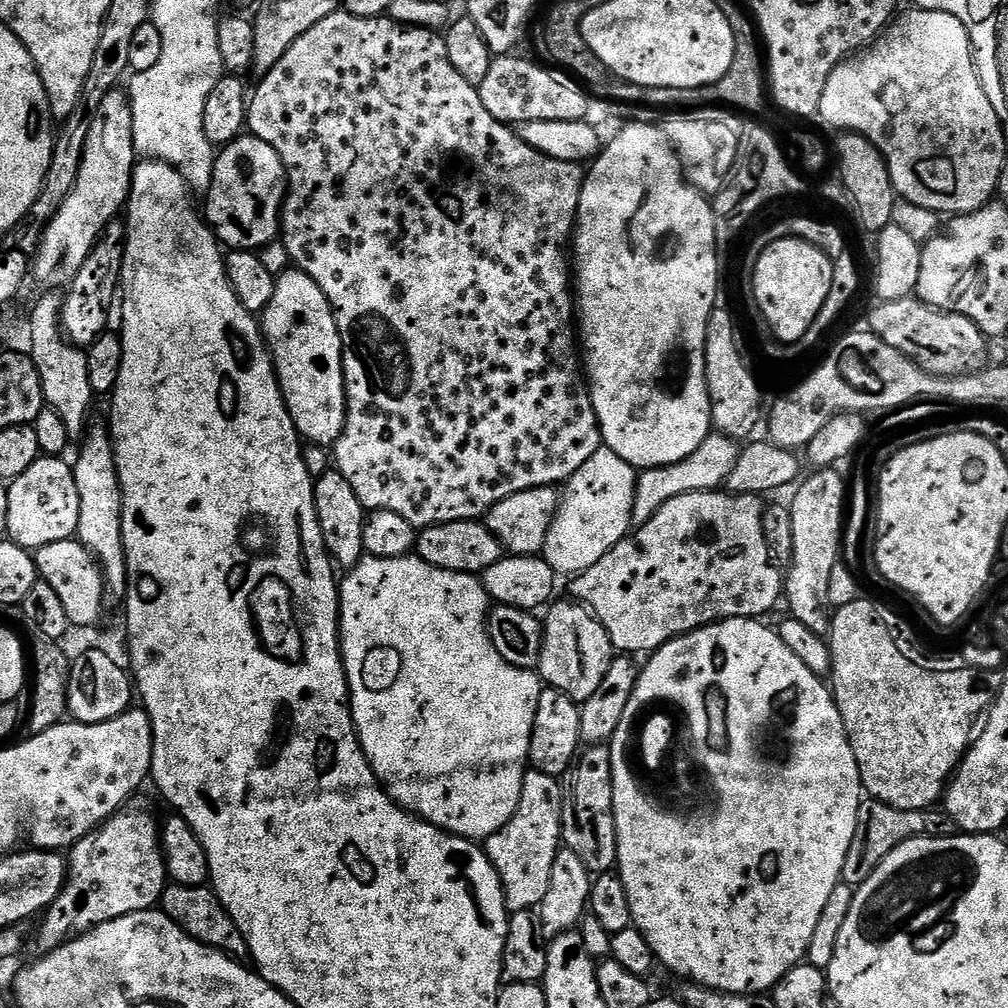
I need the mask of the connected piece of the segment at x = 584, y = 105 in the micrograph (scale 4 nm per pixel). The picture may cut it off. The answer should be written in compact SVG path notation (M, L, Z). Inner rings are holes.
M516 55L496 56L478 89L482 106L490 110L494 119L509 126L519 126L528 122L574 122L589 115L589 93L575 79L564 74L555 76L542 65Z

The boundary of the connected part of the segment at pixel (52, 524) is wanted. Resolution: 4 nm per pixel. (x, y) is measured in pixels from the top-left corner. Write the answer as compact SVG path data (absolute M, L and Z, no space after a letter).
M41 455L39 460L8 484L7 539L35 550L75 537L78 530L78 486L74 483L72 464L58 456Z

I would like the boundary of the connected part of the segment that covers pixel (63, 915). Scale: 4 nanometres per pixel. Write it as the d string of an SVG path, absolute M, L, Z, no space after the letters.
M133 798L123 804L97 831L72 845L66 856L70 875L58 898L43 913L36 937L30 940L30 948L32 944L36 954L53 952L98 924L159 905L160 895L170 880L160 842L162 828L158 820L156 824L151 806L140 799Z

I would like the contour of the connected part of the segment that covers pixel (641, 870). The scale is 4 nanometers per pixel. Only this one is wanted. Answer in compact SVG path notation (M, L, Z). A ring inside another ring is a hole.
M745 617L730 618L726 622L705 624L702 628L695 628L684 636L678 636L668 644L657 648L649 655L648 661L639 669L634 694L630 694L630 702L626 702L626 710L632 716L622 716L618 722L618 730L610 741L612 755L615 757L624 748L624 730L638 709L652 706L655 700L684 700L692 712L701 711L700 700L708 696L709 704L706 719L713 737L719 738L724 745L723 774L716 776L716 789L720 795L720 812L716 816L697 818L696 820L676 820L676 816L664 816L664 812L656 812L652 804L648 804L648 796L640 796L640 790L634 786L631 778L616 778L612 781L612 813L616 823L616 863L618 875L622 886L626 886L626 898L630 902L632 923L638 931L650 942L650 950L656 955L657 961L665 964L672 972L684 976L685 981L701 984L703 988L712 988L715 992L733 992L734 994L764 994L776 987L794 967L807 957L810 938L814 938L814 929L818 926L818 918L822 918L822 910L830 898L834 886L842 882L846 854L850 850L850 842L854 842L854 830L858 826L858 814L862 807L862 785L858 762L854 758L854 750L848 745L848 735L842 722L842 714L834 703L834 693L831 687L818 678L817 673L809 672L805 664L801 664L797 656L792 655L789 648L784 647L775 631L768 632L762 622L746 622ZM781 720L784 728L776 732L776 740L784 744L789 740L792 749L788 752L788 764L781 768L772 769L764 761L764 756L759 750L763 744L768 744L772 736L763 728L763 724L772 724Z

